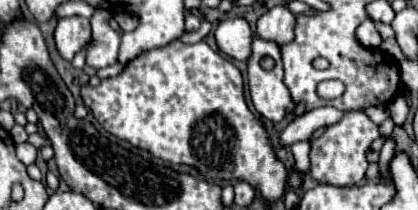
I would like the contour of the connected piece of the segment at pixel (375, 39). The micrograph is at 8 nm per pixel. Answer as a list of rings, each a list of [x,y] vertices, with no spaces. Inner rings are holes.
[[[367,19],[367,21],[363,21],[363,23],[359,25],[357,37],[359,37],[359,39],[363,41],[363,45],[367,45],[367,47],[379,47],[379,45],[381,45],[381,35],[379,35],[379,31],[375,29],[375,23],[373,23],[371,19]]]

